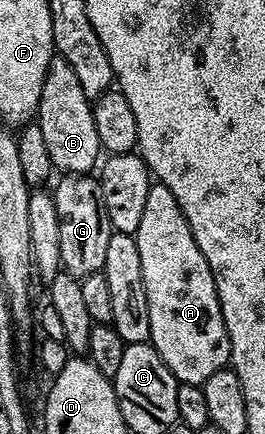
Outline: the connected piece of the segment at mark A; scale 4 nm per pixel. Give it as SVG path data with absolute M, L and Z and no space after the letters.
M161 184L151 185L140 228L134 234L144 268L144 292L148 296L150 345L179 383L201 386L212 372L227 369L230 341L208 260L188 228L188 220L176 204L176 196Z

